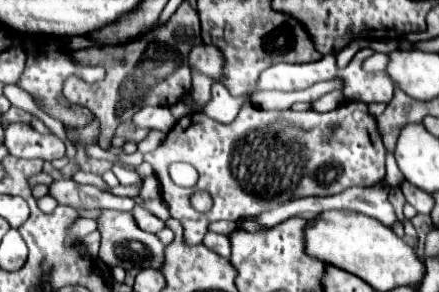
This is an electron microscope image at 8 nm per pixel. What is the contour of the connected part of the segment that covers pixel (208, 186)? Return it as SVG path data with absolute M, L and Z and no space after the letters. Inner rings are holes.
M347 101L339 105L335 111L329 113L315 113L313 109L303 111L303 113L293 113L293 111L277 111L269 113L263 109L257 109L253 105L245 105L237 119L233 123L219 123L209 119L203 113L191 113L187 117L181 117L177 125L169 131L165 141L151 153L145 153L145 161L151 163L159 183L161 183L161 193L163 199L171 211L171 217L181 221L185 229L185 241L187 243L201 243L203 235L207 233L207 227L213 221L241 221L245 217L259 215L263 211L275 209L279 203L295 199L295 197L309 197L309 195L337 195L349 187L369 187L385 177L385 145L381 141L379 125L377 119L369 113L367 103L363 101ZM337 125L333 131L331 127ZM173 161L185 161L191 163L199 171L199 181L195 187L177 187L169 173L167 167ZM205 189L213 197L213 209L209 213L197 213L189 205L189 197L193 191Z

